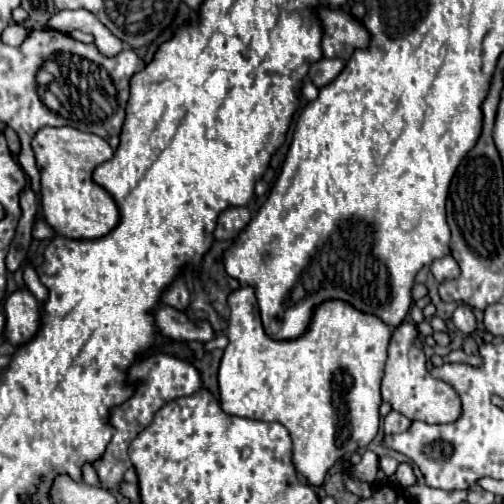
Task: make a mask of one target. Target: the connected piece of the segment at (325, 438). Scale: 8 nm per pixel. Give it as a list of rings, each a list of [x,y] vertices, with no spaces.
[[[242,286],[228,298],[228,346],[218,370],[220,408],[230,416],[280,422],[292,438],[292,464],[310,484],[320,486],[326,472],[336,460],[348,458],[352,452],[368,446],[378,434],[378,408],[382,404],[380,380],[386,364],[386,350],[392,338],[390,328],[376,316],[358,312],[342,300],[320,304],[304,336],[296,340],[270,340],[260,322],[260,310],[254,290]]]

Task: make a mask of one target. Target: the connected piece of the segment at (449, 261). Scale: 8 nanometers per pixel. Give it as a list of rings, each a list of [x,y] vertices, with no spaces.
[[[444,256],[444,258],[434,260],[434,262],[430,264],[430,272],[434,274],[434,278],[436,278],[438,282],[442,282],[442,280],[452,280],[452,278],[456,278],[456,276],[460,274],[460,268],[458,268],[458,264],[456,264],[456,260],[454,260],[452,256]]]

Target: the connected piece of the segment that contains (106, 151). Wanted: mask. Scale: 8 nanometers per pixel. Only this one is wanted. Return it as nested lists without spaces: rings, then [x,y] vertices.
[[[68,126],[42,128],[36,132],[32,148],[42,178],[40,204],[46,222],[56,234],[72,240],[96,240],[118,226],[120,210],[114,198],[92,180],[94,168],[114,156],[112,146],[104,138]]]

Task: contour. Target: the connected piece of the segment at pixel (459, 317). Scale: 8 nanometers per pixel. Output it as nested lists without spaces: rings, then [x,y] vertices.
[[[460,304],[454,314],[452,314],[452,322],[456,324],[458,330],[462,330],[464,334],[472,334],[476,328],[476,318],[472,314],[472,308],[466,304]]]

